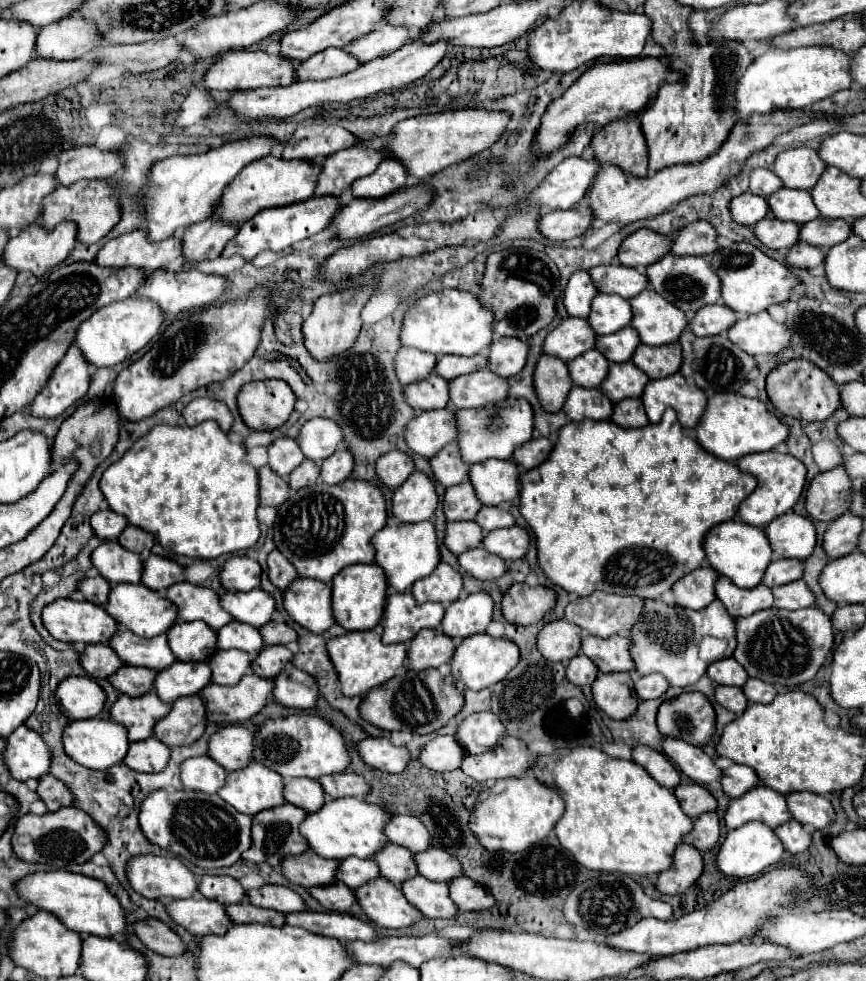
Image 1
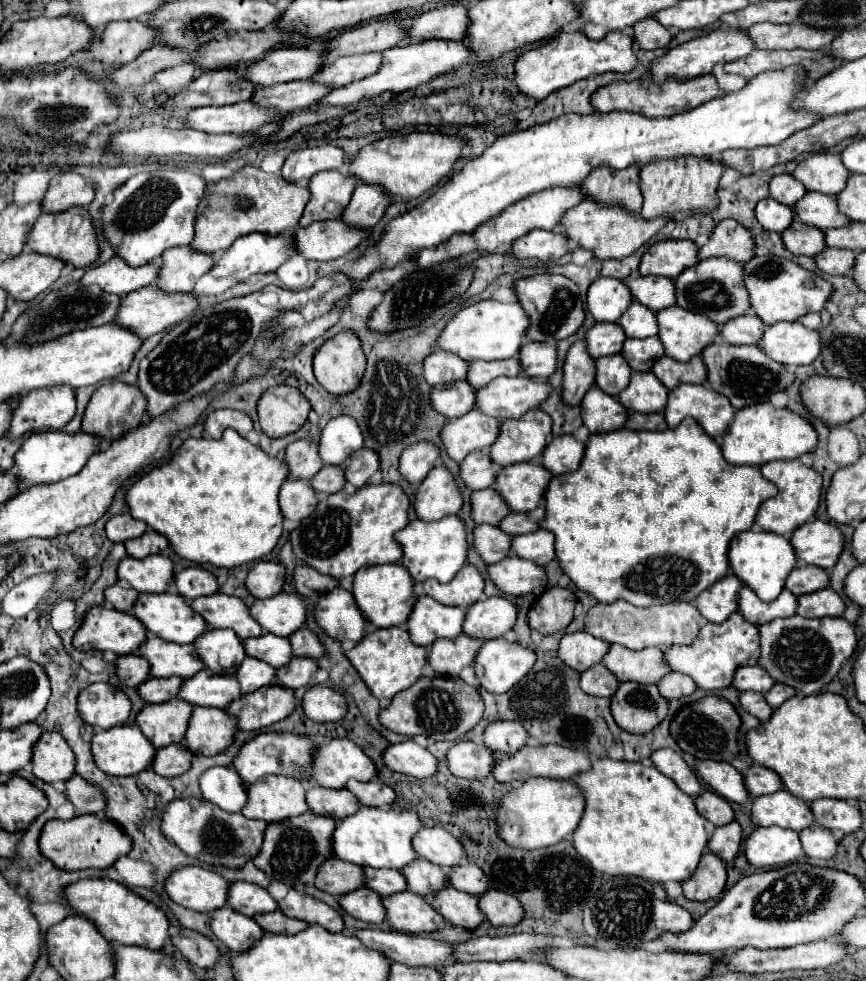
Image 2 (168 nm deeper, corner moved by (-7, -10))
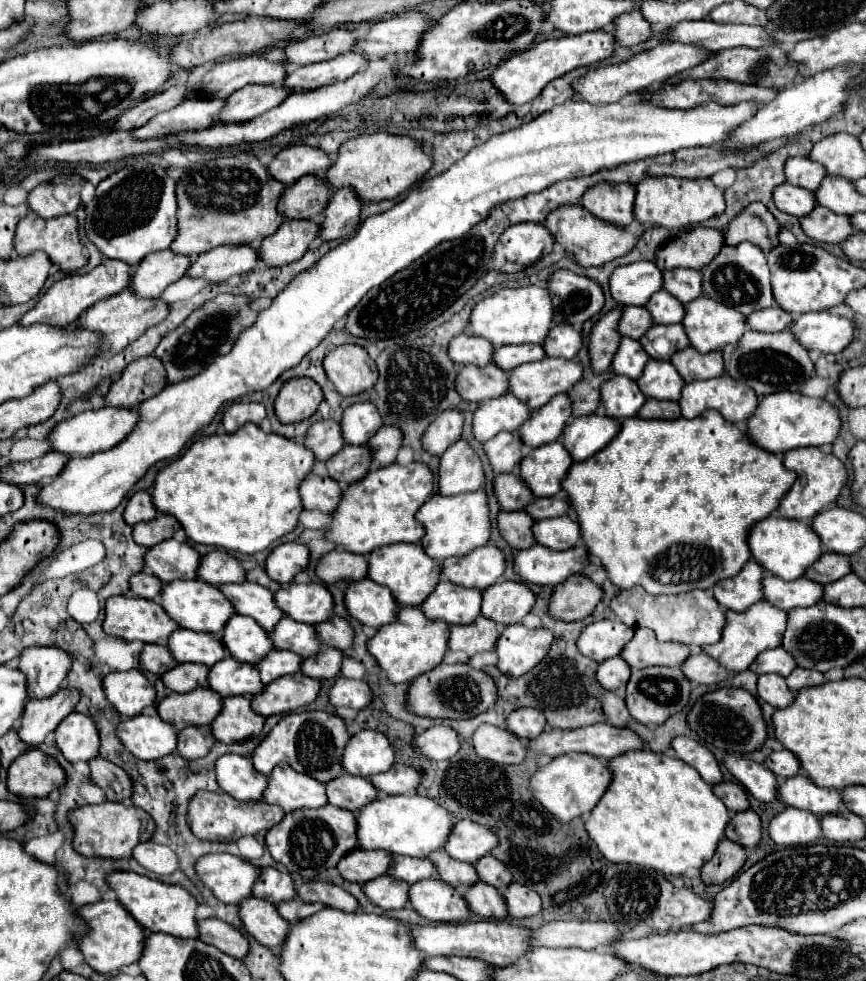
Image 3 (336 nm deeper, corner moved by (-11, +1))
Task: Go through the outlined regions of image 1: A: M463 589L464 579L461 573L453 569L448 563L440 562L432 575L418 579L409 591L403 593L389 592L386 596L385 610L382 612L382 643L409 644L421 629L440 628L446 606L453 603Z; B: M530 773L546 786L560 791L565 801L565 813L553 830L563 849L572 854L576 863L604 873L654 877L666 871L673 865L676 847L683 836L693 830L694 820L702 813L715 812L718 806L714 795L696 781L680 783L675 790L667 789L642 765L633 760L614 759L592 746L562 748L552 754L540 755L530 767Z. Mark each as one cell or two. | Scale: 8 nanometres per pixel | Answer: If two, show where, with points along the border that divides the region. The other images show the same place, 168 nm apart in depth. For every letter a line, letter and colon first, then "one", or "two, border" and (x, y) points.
A: two, border (408, 591), (417, 603), (432, 600), (440, 602), (445, 606)
B: two, border (674, 790), (673, 792), (680, 808), (694, 819)

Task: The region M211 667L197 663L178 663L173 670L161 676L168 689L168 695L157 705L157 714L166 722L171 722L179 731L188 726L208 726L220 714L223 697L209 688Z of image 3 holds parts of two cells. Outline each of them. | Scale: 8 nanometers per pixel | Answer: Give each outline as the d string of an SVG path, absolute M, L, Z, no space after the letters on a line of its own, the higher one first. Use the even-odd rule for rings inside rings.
M178 663L173 670L161 676L168 692L187 693L209 687L211 667L197 663Z
M209 687L187 693L168 692L157 705L157 714L179 731L188 726L208 726L220 714L222 705L222 695Z

